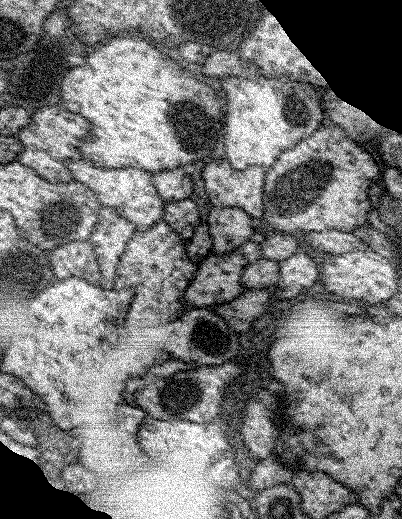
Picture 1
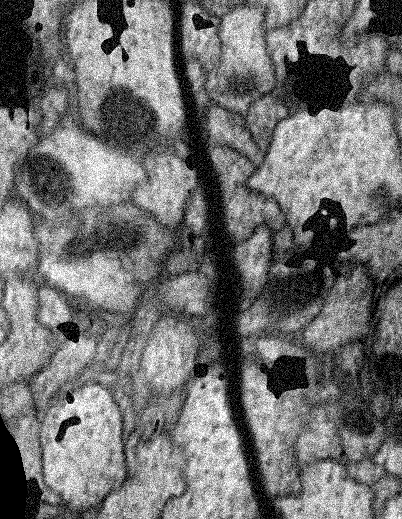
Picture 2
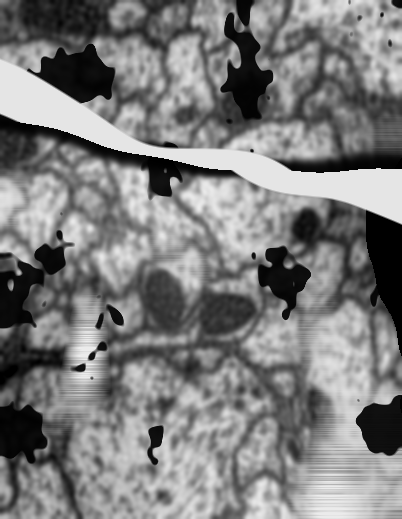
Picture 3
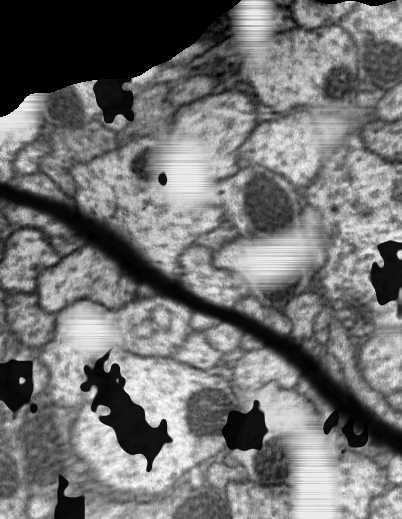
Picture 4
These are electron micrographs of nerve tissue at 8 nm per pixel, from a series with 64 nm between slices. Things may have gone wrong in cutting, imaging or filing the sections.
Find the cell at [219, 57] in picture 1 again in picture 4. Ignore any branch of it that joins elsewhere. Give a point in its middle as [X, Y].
[219, 476]

